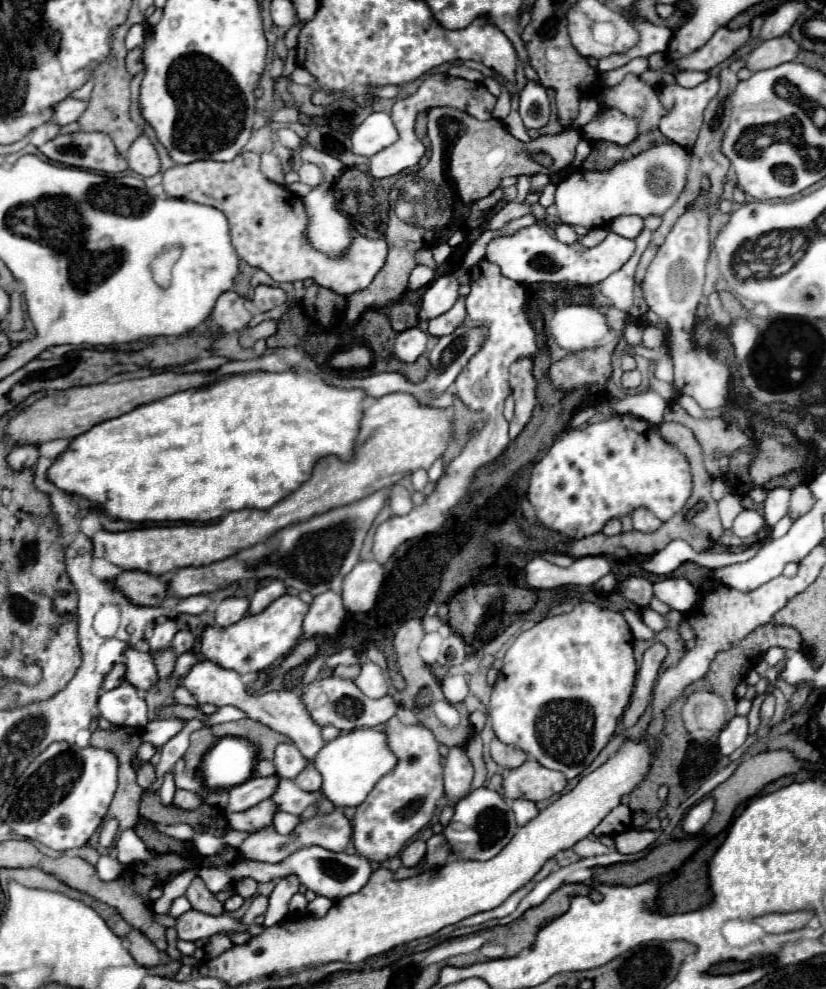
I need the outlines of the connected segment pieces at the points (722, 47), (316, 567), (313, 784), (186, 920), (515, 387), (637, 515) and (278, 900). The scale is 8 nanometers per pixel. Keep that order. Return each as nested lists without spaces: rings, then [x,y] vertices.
[[[743,26],[735,32],[721,28],[721,30],[717,30],[717,36],[713,36],[705,48],[699,48],[699,50],[691,52],[689,56],[677,60],[675,66],[677,66],[677,70],[711,70],[717,64],[725,62],[729,56],[733,56],[733,52],[741,44],[745,44],[749,40],[749,36],[751,36],[749,26]]]
[[[375,492],[355,504],[347,504],[343,508],[333,508],[321,516],[313,516],[307,522],[299,522],[275,532],[267,542],[255,544],[227,560],[213,562],[197,568],[181,568],[171,574],[167,582],[167,594],[177,598],[187,598],[195,594],[215,592],[231,582],[245,582],[249,578],[279,578],[287,586],[311,592],[313,596],[333,590],[341,594],[341,582],[351,572],[351,568],[359,562],[359,552],[363,540],[385,504],[385,494]]]
[[[307,764],[307,768],[295,778],[295,784],[305,792],[319,792],[321,776],[319,776],[319,772],[315,772],[315,768],[311,768],[311,764]]]
[[[189,910],[185,914],[181,914],[175,922],[175,930],[179,934],[179,938],[195,942],[195,940],[209,940],[211,936],[219,934],[219,932],[233,932],[233,930],[249,930],[253,936],[257,936],[259,932],[263,932],[263,926],[251,924],[251,926],[243,926],[239,920],[233,920],[225,914],[221,916],[209,916],[197,910]]]
[[[519,358],[509,368],[509,384],[515,396],[515,416],[511,420],[509,434],[511,438],[517,438],[519,432],[525,428],[525,424],[531,418],[531,412],[535,408],[535,378],[531,374],[533,364],[531,358]]]
[[[637,508],[631,516],[633,516],[633,528],[641,532],[653,532],[661,524],[661,520],[647,508]]]
[[[285,876],[277,882],[273,894],[269,896],[269,908],[265,912],[265,922],[263,926],[271,926],[277,924],[279,920],[283,920],[283,916],[287,916],[287,906],[293,894],[299,892],[299,878],[297,876]]]

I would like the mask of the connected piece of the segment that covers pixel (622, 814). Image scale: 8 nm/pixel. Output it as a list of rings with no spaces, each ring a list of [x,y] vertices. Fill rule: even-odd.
[[[619,804],[599,822],[593,834],[595,836],[603,836],[603,834],[617,836],[619,832],[625,832],[627,828],[631,828],[631,824],[633,824],[633,812],[627,808],[627,804]]]

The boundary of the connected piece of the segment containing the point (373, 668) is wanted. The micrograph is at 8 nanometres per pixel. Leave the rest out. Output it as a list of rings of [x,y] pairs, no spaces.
[[[365,662],[361,674],[355,678],[355,684],[369,698],[383,698],[387,694],[387,678],[381,674],[381,668],[373,662]]]

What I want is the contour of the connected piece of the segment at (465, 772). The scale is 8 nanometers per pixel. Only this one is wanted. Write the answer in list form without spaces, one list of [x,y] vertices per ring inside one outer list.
[[[459,746],[449,748],[449,754],[445,756],[443,778],[445,778],[447,800],[461,800],[471,792],[473,764],[467,758],[465,750],[461,750]]]

